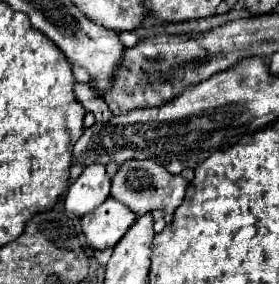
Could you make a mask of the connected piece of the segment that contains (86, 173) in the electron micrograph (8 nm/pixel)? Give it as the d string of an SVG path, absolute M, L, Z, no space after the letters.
M90 165L82 171L76 183L68 189L66 211L72 215L86 215L110 197L111 179L106 175L104 165Z

